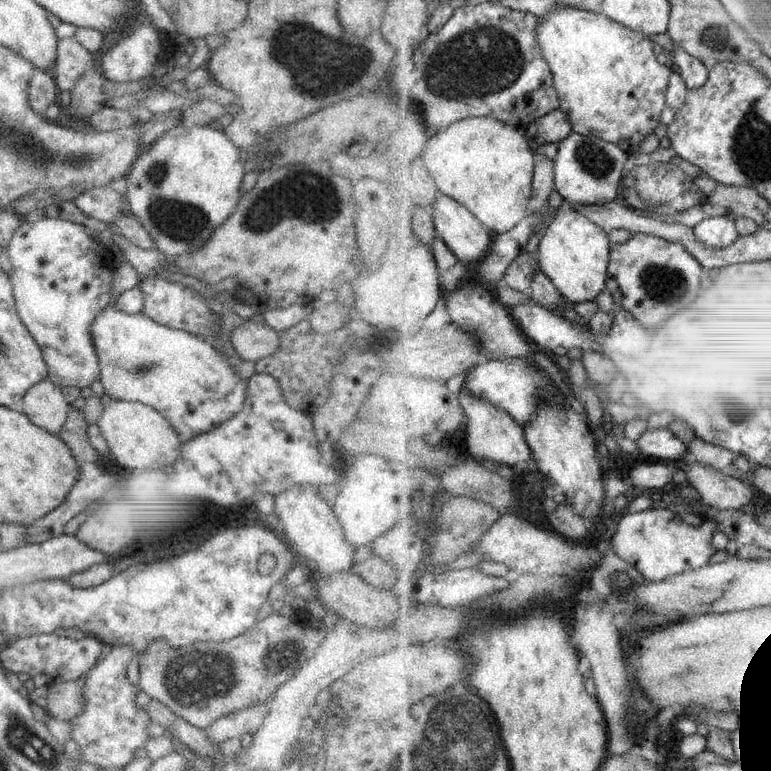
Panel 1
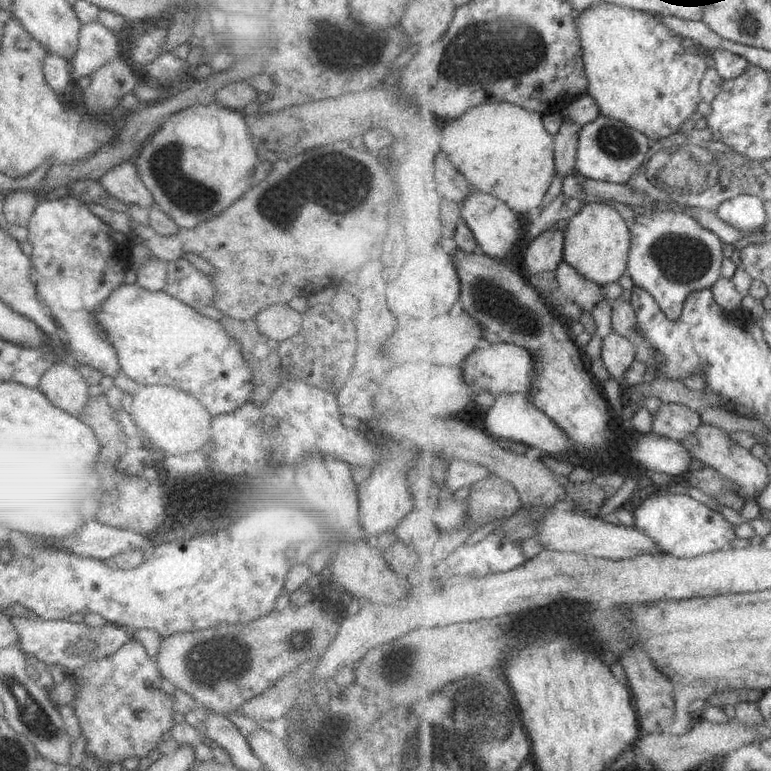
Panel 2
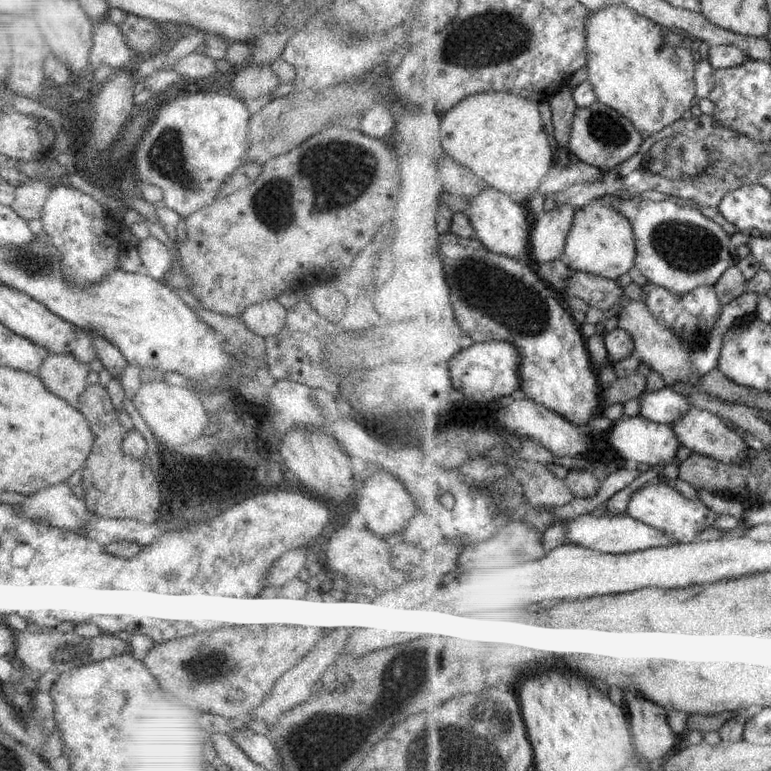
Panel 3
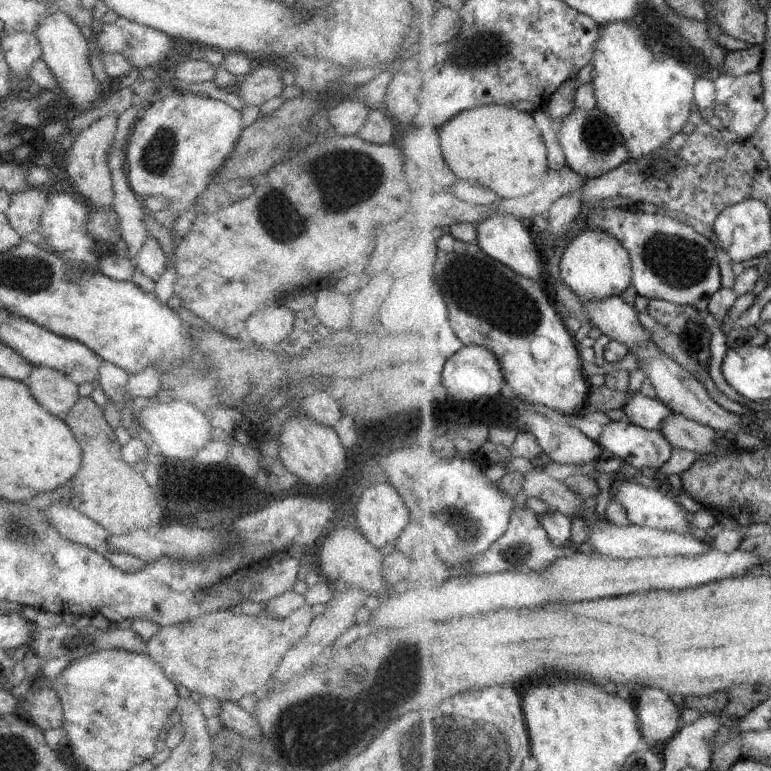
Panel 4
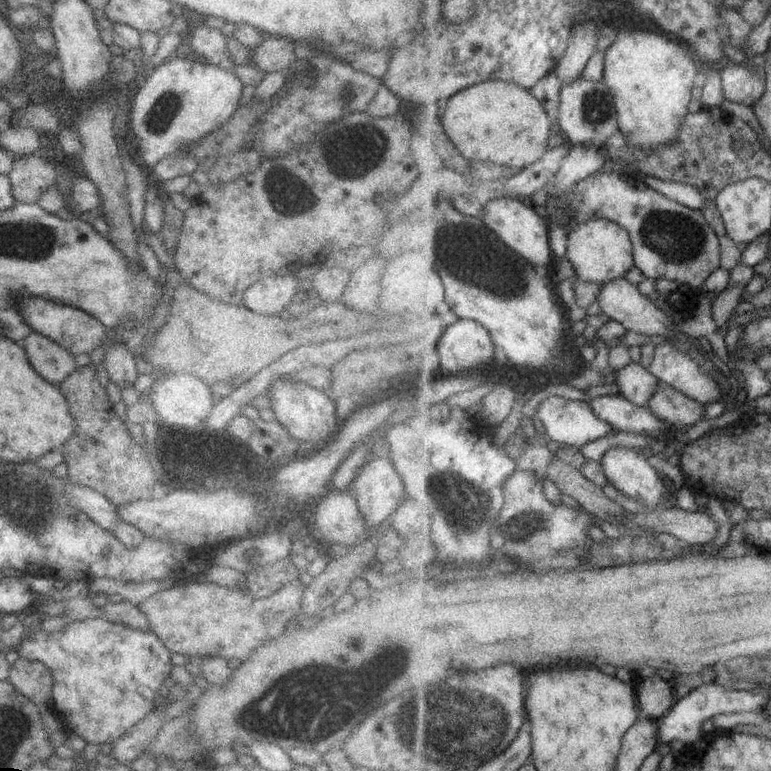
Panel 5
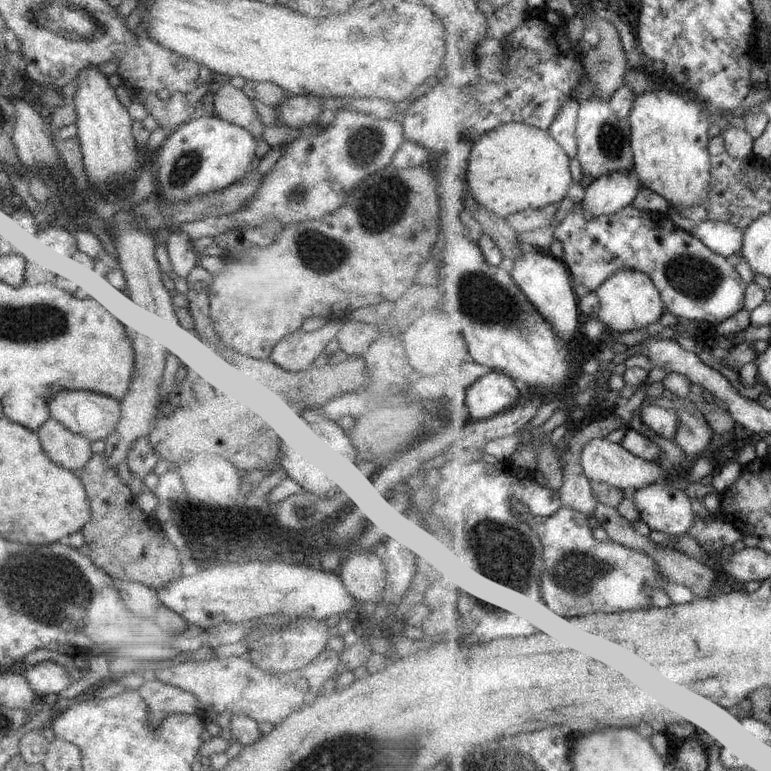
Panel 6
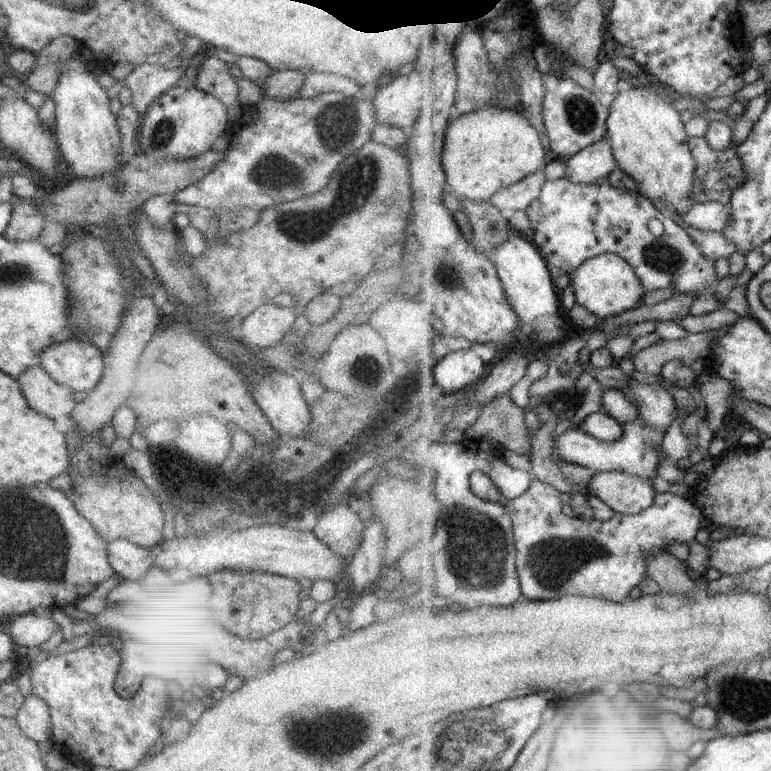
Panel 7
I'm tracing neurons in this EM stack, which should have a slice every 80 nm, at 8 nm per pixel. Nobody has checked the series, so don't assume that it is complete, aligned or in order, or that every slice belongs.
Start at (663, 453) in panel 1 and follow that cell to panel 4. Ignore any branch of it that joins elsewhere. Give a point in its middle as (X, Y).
(644, 411)

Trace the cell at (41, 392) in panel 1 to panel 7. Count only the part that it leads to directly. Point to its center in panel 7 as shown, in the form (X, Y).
(41, 393)

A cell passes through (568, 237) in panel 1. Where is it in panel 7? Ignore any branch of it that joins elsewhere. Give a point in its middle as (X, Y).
(607, 285)

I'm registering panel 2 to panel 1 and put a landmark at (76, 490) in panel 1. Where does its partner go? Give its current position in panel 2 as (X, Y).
(105, 471)

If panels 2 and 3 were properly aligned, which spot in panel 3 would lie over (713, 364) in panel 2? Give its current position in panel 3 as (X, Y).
(718, 352)

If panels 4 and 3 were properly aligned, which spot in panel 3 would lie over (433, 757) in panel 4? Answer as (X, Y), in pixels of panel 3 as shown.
(439, 763)

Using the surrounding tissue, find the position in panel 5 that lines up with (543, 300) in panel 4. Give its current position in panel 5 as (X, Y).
(544, 275)

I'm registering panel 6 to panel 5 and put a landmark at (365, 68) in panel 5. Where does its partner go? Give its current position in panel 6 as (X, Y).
(387, 117)

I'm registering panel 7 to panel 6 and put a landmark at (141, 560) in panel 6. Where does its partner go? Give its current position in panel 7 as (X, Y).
(121, 512)

